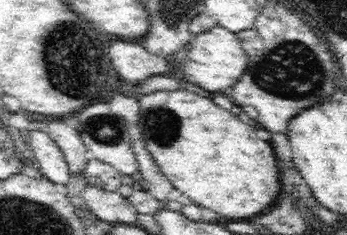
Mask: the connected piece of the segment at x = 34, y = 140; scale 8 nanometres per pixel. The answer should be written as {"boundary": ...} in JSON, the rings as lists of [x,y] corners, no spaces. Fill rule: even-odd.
{"boundary":[[[31,131],[28,147],[33,151],[35,165],[39,167],[43,177],[58,184],[68,183],[72,174],[65,162],[64,153],[47,132]]]}

